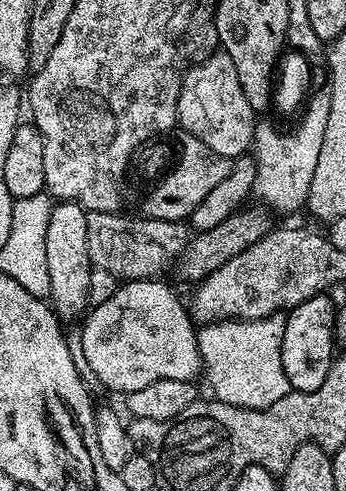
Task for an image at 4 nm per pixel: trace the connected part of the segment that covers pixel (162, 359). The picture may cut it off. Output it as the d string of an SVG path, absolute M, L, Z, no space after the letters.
M163 280L124 281L105 304L94 307L82 323L83 335L78 335L81 348L85 348L87 370L107 390L126 396L149 388L161 380L191 382L201 374L201 342L195 339L196 323L188 307L179 303L179 298Z

